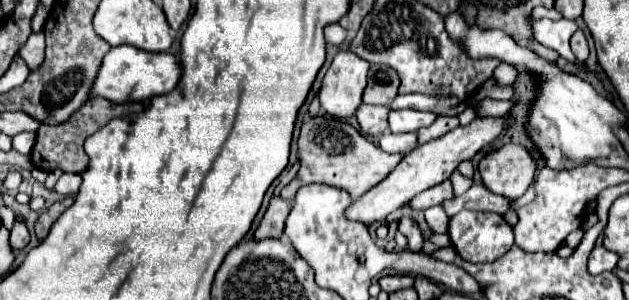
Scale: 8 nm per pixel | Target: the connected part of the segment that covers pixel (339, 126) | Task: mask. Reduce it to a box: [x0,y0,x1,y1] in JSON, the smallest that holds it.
[280,116,405,200]

